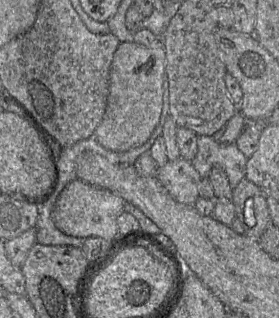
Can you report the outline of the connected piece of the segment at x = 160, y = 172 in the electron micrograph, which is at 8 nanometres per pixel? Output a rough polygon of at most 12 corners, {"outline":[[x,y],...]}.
{"outline":[[179,158],[157,168],[156,178],[180,204],[194,206],[203,179]]}

